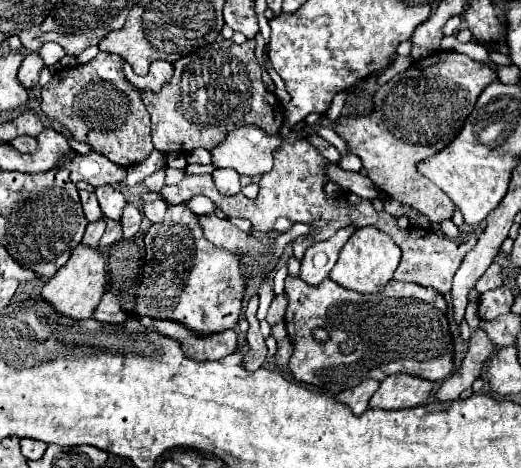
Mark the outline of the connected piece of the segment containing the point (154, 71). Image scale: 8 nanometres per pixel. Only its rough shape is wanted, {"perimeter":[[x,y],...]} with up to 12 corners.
{"perimeter":[[154,61],[148,75],[138,77],[124,63],[128,81],[148,91],[160,91],[170,81],[172,65]]}

